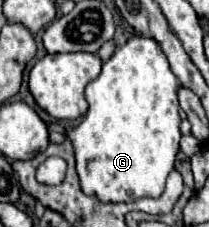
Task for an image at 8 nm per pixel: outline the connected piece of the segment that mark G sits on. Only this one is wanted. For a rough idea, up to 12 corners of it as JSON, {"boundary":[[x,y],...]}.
{"boundary":[[130,37],[88,83],[86,195],[158,197],[180,143],[178,79]]}

